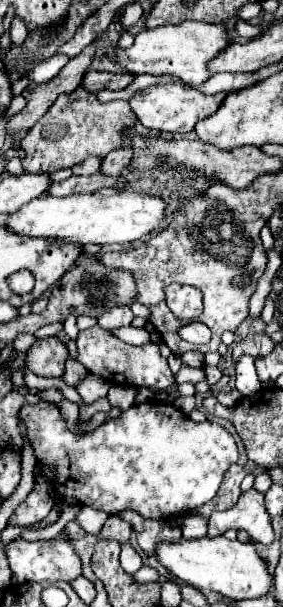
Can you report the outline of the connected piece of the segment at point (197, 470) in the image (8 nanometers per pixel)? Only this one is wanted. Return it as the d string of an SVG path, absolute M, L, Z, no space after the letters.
M24 403L18 415L28 427L34 455L58 471L56 493L76 497L82 505L92 505L108 515L122 509L134 509L150 519L190 513L216 495L226 469L238 461L238 449L230 433L220 435L216 433L220 425L196 423L170 403L132 405L90 435L68 431L60 411L48 403Z

